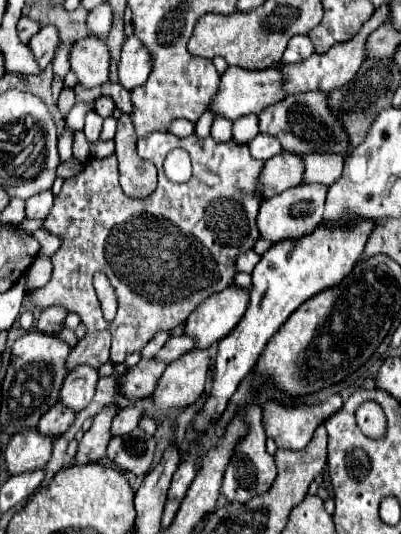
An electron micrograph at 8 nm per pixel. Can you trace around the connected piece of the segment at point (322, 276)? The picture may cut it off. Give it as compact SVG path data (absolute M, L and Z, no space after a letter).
M346 216L340 222L320 224L314 232L302 238L286 238L268 248L268 252L260 258L258 266L252 272L252 288L248 308L238 322L238 326L218 342L216 352L216 374L210 398L206 400L202 414L194 418L194 426L198 432L206 430L208 422L218 418L228 400L234 396L238 384L246 374L256 366L264 346L268 340L280 330L280 326L290 318L290 314L304 304L308 298L318 294L320 290L332 288L346 278L360 256L364 254L370 232L378 226L374 220L358 220L356 216Z

